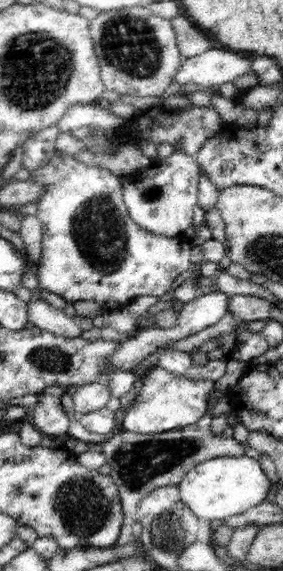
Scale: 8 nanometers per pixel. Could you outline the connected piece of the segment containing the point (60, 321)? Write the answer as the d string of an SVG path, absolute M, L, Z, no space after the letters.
M32 298L27 303L28 320L30 325L53 334L67 335L69 338L81 336L83 329L75 318L69 318L62 309L53 307L45 299Z

